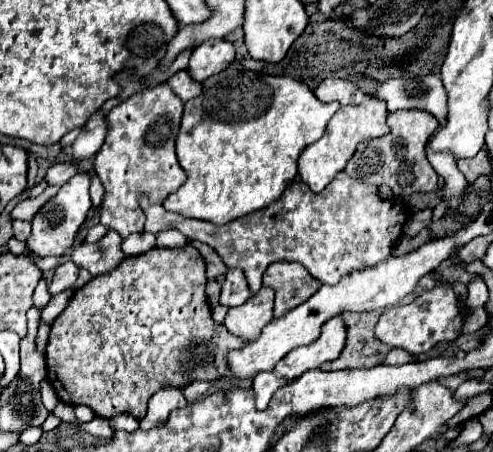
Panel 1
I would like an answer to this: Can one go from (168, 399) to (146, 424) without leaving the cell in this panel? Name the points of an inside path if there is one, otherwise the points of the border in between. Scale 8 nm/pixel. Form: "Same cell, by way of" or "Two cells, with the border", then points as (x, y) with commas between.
Same cell, by way of (156, 414)

